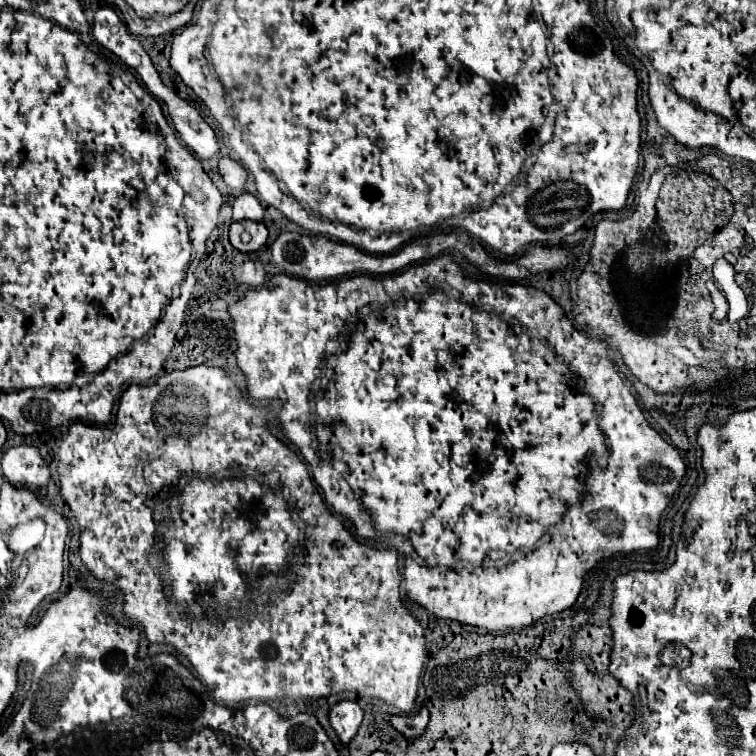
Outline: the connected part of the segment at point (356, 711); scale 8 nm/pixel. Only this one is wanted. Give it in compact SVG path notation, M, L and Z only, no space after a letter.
M348 700L338 702L330 710L330 724L344 746L350 744L350 740L356 736L362 722L362 714L364 714L362 708L356 702L348 702Z

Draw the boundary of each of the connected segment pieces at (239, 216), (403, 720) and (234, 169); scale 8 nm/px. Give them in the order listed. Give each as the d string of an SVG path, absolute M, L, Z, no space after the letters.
M242 192L236 200L234 200L234 214L232 214L232 220L234 222L242 222L242 220L252 220L252 222L262 222L262 216L264 216L264 208L260 206L260 202L248 194L248 192Z
M422 708L416 716L392 716L390 724L408 740L414 740L424 734L424 728L428 726L428 710Z
M220 158L220 174L222 174L222 178L224 178L224 182L232 188L232 190L238 190L238 192L242 192L244 190L244 186L246 186L246 170L238 164L238 162L234 162L232 158Z

